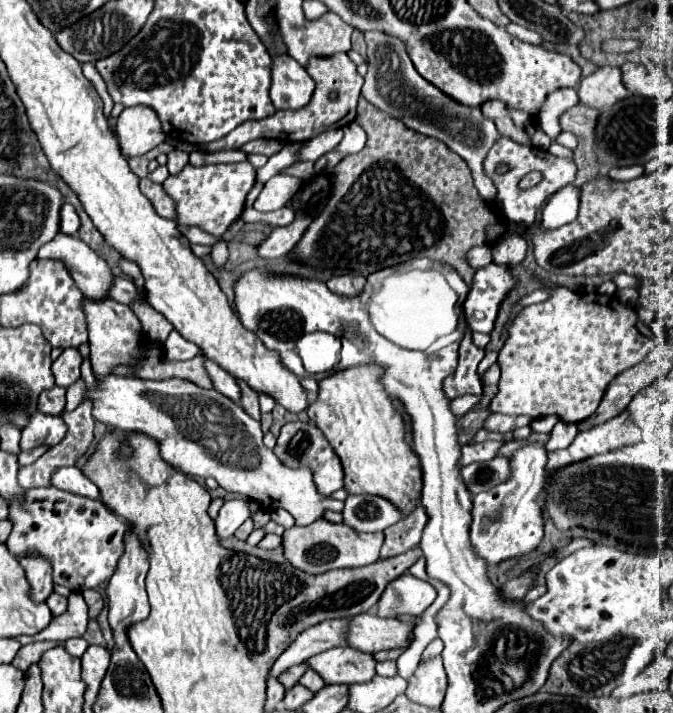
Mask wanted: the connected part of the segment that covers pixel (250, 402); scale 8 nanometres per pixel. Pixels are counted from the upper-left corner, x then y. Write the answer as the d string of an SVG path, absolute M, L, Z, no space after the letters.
M237 380L237 384L241 386L241 406L243 406L243 410L251 416L251 418L255 418L255 420L259 420L261 418L261 414L259 414L259 394L255 392L255 390L251 390L245 382L241 382L241 380Z

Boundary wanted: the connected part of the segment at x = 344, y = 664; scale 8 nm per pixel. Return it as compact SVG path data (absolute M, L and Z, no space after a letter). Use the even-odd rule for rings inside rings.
M345 644L309 658L309 664L327 684L357 684L369 682L375 676L377 662L371 654L357 652Z

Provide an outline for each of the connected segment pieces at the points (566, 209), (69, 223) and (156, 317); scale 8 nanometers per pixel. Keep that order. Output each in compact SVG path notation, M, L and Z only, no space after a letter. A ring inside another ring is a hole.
M565 186L559 192L555 192L553 198L549 198L541 214L541 226L545 230L561 228L563 224L569 224L577 218L577 208L579 208L579 188Z
M65 204L61 210L61 232L75 236L79 226L81 226L81 220L79 220L75 208L71 204Z
M141 302L131 304L131 308L137 314L137 318L141 320L145 334L149 334L149 338L153 342L165 342L167 340L167 336L173 330L173 326L159 312L155 312L151 306L141 304Z

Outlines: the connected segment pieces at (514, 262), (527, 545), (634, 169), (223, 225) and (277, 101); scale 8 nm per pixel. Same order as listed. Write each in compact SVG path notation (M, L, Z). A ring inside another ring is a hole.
M509 236L509 238L503 238L495 248L493 248L493 262L497 264L503 264L503 266L519 266L525 258L525 252L527 252L527 242L523 236Z
M527 444L511 456L511 478L487 492L473 498L473 522L471 522L471 542L477 554L487 560L487 564L499 564L507 558L519 558L535 550L543 538L543 516L539 506L539 492L543 486L547 452L543 444Z
M635 164L635 166L621 166L621 168L611 168L609 176L613 180L632 180L643 174L643 166Z
M249 162L239 164L215 164L215 166L185 166L177 176L169 176L163 182L167 194L177 202L179 224L199 226L205 232L221 238L223 232L241 216L245 196L255 184L255 168Z
M291 56L273 58L271 100L277 108L303 108L305 104L309 104L313 88L313 78Z

